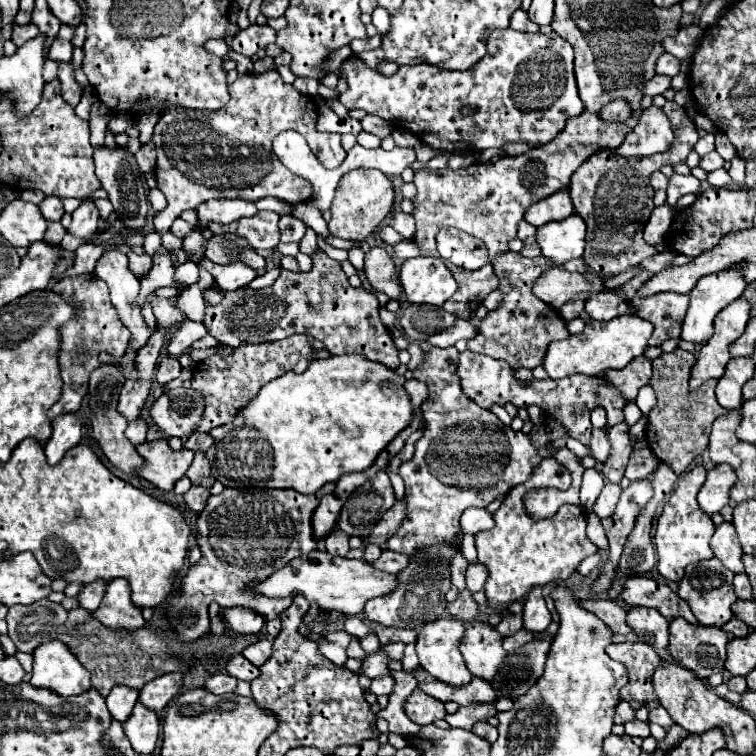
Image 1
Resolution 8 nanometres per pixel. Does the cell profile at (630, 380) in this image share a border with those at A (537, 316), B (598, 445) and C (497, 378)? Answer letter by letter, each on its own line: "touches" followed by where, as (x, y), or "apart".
A: apart
B: apart
C: touches (616, 388)

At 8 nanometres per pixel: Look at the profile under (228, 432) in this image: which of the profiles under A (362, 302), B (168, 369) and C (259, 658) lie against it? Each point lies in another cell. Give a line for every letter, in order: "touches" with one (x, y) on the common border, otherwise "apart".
A: touches (366, 358)
B: apart
C: apart

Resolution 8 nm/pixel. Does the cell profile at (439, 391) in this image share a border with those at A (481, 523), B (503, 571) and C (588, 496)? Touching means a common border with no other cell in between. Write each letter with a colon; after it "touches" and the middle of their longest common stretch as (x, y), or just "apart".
A: touches (463, 512)
B: touches (546, 487)
C: touches (579, 489)

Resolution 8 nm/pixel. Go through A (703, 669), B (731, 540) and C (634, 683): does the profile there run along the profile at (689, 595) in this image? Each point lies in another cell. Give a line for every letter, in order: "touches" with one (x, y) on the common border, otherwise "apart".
A: touches (708, 625)
B: touches (724, 565)
C: apart

